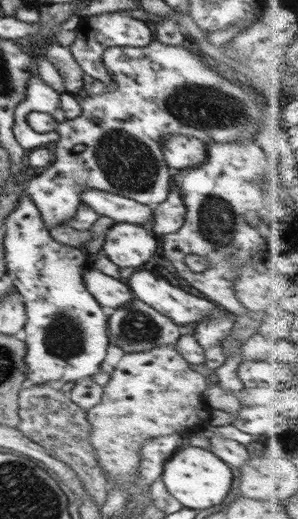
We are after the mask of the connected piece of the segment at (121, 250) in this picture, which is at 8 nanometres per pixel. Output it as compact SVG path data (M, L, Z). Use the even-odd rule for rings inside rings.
M115 223L105 235L104 254L120 268L144 265L157 249L156 238L138 224Z

